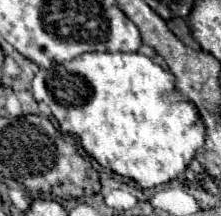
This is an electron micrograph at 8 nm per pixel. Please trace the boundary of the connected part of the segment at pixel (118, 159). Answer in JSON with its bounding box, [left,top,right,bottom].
[33,52,205,188]

